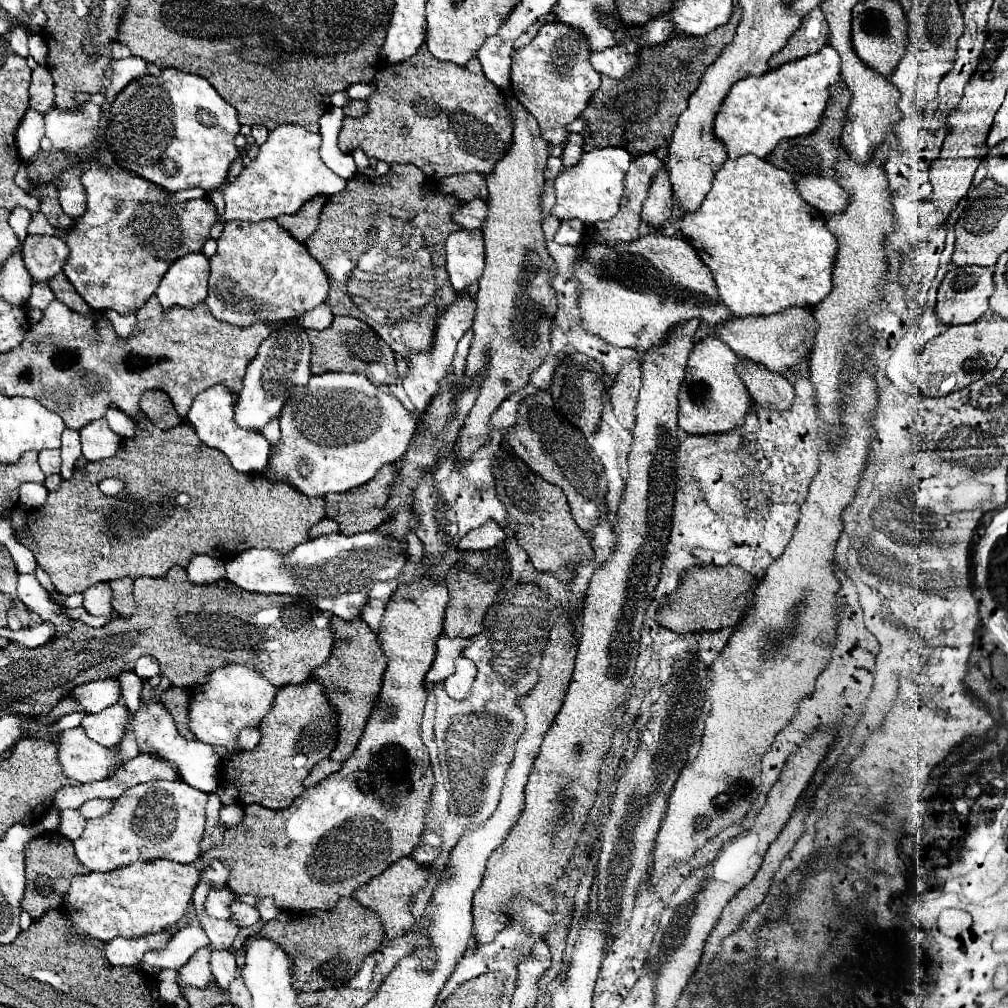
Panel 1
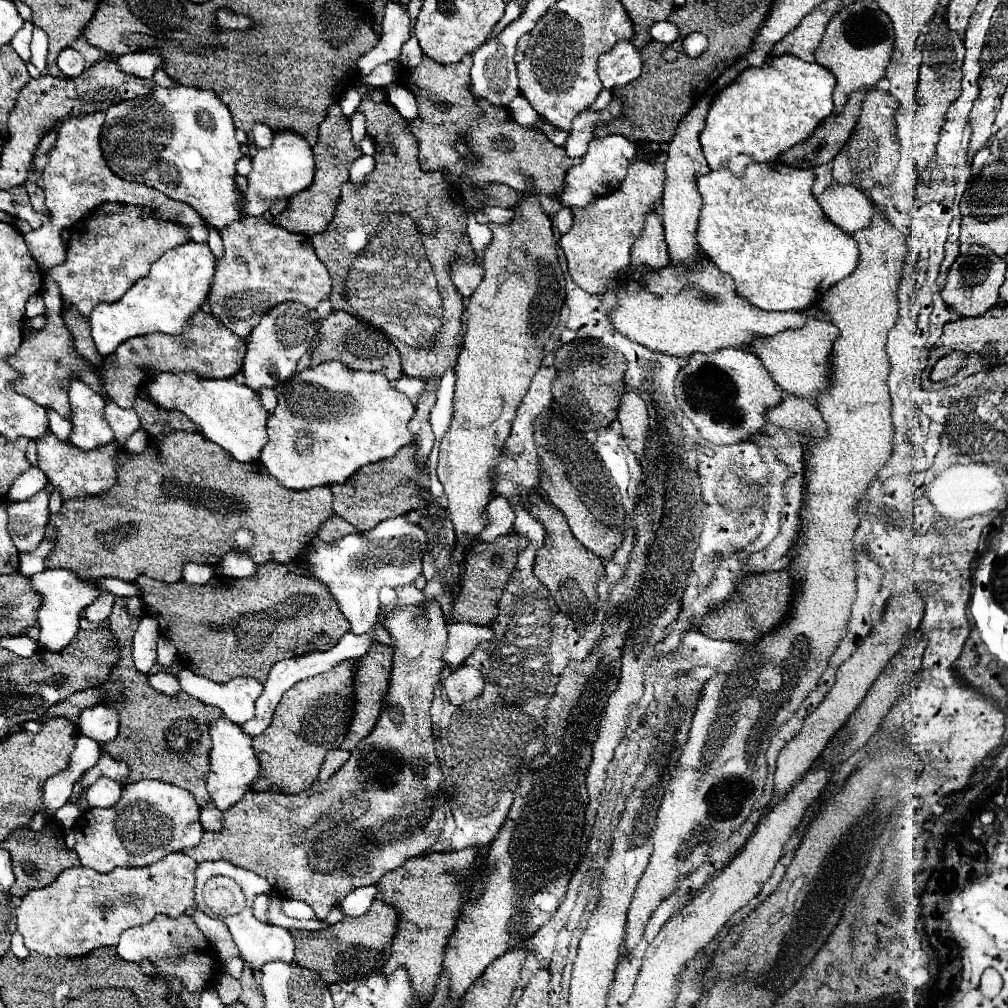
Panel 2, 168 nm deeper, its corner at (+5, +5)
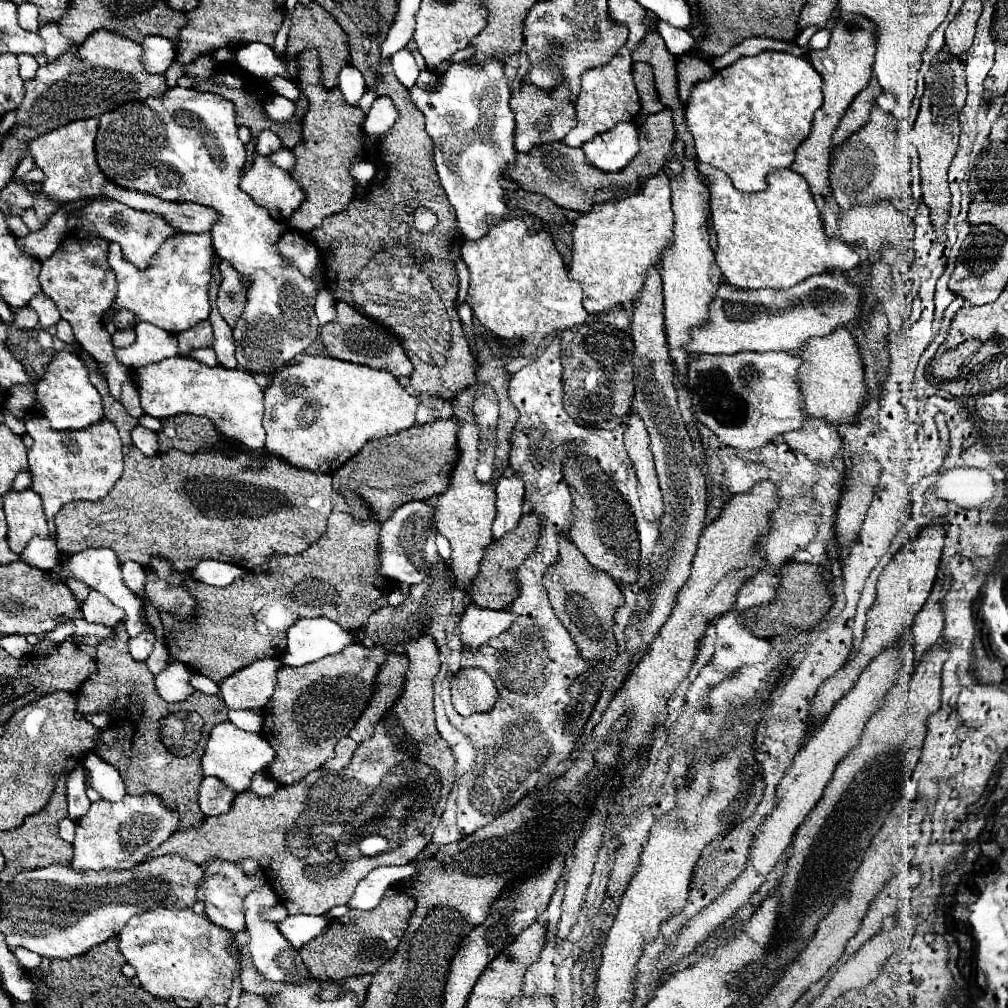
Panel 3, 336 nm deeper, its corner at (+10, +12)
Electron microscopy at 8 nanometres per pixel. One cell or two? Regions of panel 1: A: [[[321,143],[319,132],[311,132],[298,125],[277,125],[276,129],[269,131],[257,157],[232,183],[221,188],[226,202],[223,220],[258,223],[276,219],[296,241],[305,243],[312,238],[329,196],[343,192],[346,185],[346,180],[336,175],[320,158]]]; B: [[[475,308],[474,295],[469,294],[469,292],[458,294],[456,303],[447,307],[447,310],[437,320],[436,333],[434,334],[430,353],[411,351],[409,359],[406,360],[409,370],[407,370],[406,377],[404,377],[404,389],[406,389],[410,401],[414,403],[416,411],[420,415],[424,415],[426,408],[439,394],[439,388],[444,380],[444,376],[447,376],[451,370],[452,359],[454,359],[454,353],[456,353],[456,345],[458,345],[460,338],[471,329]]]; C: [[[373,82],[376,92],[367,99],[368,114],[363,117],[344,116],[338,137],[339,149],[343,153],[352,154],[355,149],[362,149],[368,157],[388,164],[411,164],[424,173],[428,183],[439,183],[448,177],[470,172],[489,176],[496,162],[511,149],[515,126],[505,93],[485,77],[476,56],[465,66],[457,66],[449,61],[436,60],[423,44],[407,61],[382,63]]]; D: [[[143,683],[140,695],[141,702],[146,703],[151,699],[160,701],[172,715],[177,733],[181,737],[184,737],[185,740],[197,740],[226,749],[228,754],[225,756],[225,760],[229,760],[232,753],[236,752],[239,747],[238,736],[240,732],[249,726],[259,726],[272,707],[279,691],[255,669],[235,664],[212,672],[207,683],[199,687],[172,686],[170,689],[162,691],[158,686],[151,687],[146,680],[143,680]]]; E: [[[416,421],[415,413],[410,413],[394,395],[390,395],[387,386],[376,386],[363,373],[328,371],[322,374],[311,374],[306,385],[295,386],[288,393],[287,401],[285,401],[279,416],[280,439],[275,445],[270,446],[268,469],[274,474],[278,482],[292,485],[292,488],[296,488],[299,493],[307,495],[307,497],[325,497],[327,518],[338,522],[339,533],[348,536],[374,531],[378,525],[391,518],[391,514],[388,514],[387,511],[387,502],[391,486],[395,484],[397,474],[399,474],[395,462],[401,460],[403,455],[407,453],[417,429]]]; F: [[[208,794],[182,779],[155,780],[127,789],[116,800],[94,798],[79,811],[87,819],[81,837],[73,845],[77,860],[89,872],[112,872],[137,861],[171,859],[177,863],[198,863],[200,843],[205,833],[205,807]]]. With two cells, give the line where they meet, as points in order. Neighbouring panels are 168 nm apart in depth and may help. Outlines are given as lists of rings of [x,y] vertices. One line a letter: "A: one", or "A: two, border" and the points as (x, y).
A: two, border (328, 196), (323, 194), (314, 196), (292, 214), (284, 213), (276, 219)
B: one
C: one
D: two, border (189, 688), (191, 699), (188, 707), (188, 728), (196, 739)
E: two, border (394, 463), (386, 464), (373, 477), (354, 488), (342, 492), (328, 492), (324, 496)
F: two, border (114, 800), (109, 812), (87, 820)

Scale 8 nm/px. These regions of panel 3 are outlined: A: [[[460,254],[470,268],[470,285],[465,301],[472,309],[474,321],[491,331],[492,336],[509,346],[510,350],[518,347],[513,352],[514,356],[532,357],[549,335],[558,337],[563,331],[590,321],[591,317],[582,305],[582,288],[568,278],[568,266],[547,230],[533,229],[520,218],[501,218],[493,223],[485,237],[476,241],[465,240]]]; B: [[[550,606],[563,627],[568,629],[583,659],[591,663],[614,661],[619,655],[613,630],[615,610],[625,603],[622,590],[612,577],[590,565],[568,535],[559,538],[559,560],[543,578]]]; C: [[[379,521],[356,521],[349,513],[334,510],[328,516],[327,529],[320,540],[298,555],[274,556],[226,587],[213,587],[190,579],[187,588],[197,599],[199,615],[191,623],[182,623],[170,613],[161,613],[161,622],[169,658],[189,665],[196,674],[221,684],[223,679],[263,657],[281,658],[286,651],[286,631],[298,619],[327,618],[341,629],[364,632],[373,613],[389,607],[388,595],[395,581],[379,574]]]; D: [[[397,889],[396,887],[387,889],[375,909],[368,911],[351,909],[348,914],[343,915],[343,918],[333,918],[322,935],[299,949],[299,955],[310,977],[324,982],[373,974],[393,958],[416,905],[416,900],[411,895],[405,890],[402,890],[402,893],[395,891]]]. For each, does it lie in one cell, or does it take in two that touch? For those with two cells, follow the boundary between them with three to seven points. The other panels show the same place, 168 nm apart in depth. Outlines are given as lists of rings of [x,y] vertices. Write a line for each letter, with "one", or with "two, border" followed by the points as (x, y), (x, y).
A: one
B: one
C: one
D: one

